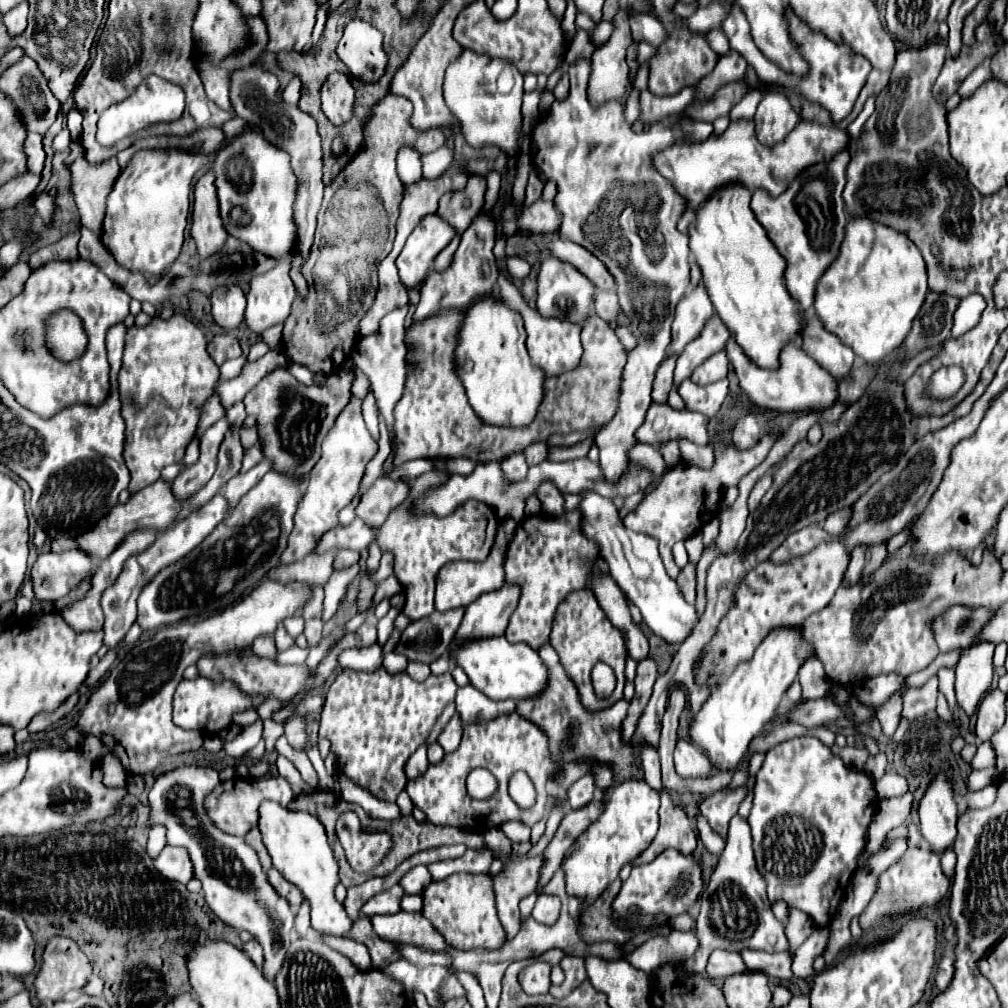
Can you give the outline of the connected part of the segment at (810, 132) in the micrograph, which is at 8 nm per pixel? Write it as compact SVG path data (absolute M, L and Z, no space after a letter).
M733 120L723 134L711 134L703 142L691 142L689 138L681 136L677 144L653 156L653 168L657 168L657 172L661 172L661 176L665 176L675 186L675 190L689 200L687 210L693 210L701 202L705 202L711 192L733 182L741 182L749 190L765 188L771 196L779 196L787 188L787 184L799 174L799 170L815 162L829 160L837 150L845 146L845 142L845 130L801 120L781 144L769 148L759 144L753 120Z

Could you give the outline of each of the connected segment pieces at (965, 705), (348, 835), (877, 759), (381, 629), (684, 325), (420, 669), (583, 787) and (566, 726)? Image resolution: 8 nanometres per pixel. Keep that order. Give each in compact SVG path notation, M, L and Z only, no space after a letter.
M977 644L973 648L965 648L955 668L955 694L957 702L967 716L971 716L991 688L993 680L993 644Z
M345 812L337 820L337 838L345 850L347 862L357 872L373 870L385 852L391 848L389 834L367 834L359 826L359 818L353 812Z
M883 752L875 754L875 756L869 756L867 764L865 764L864 772L873 778L873 780L879 780L881 776L884 776L887 766L887 757Z
M391 606L391 610L385 614L385 618L381 618L379 622L377 622L377 634L379 634L379 644L385 644L387 642L387 638L391 636L391 632L393 632L393 622L395 622L395 618L397 618L397 614L401 612L401 608L397 608L397 606Z
M703 284L687 290L677 304L673 320L673 336L667 348L667 356L679 356L685 350L685 346L701 334L701 328L705 328L707 320L713 314L715 310Z
M410 661L406 670L409 676L417 682L422 682L431 675L429 665L421 662Z
M591 774L579 778L579 780L569 788L569 792L567 792L567 796L569 796L569 806L571 806L571 808L581 808L581 806L589 804L589 802L593 800L595 792L597 792L597 788L595 788L595 784L593 784L593 776L591 776Z
M543 644L537 652L539 652L541 660L545 660L545 666L549 666L549 688L545 688L545 692L541 692L541 696L535 696L533 700L517 702L517 712L523 718L535 722L547 734L549 748L551 748L553 758L557 758L557 764L573 762L579 756L597 756L597 758L601 758L601 762L609 764L611 768L623 770L623 782L625 780L643 780L641 766L635 760L631 740L621 738L621 724L627 716L629 702L621 698L617 704L613 704L611 708L607 708L603 712L595 712L595 714L585 712L585 708L579 702L577 688L567 678L563 666L559 664L559 656L551 648L551 644Z

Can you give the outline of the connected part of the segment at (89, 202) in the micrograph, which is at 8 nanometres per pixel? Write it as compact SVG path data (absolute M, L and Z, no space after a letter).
M81 157L69 169L73 185L71 191L79 208L81 226L99 234L105 218L107 194L121 172L117 158L112 157L109 162L93 166Z

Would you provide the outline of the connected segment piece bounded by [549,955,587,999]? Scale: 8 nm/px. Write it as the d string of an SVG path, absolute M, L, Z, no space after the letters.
M566 955L565 958L561 960L560 966L565 973L566 980L564 980L561 986L551 986L549 993L555 998L562 999L587 979L585 959L577 957L578 956Z

